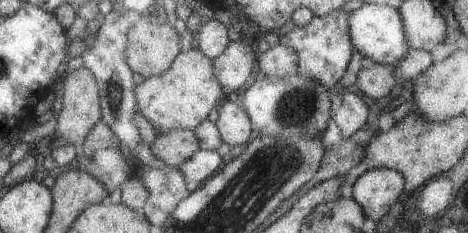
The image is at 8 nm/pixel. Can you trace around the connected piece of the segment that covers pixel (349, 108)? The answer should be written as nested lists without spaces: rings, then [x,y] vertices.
[[[342,91],[342,106],[333,119],[340,128],[341,138],[345,139],[355,135],[368,122],[370,108],[358,94]]]

